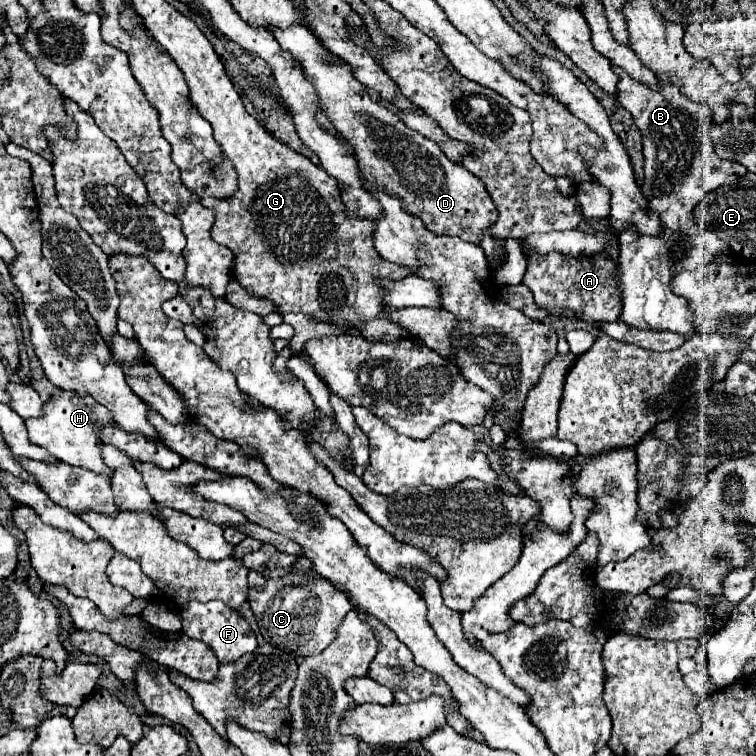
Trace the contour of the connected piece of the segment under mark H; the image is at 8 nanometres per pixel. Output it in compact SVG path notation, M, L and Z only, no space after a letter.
M60 392L60 394L52 396L44 404L44 412L40 418L26 420L28 438L34 444L44 446L60 462L80 466L80 468L92 470L96 474L110 476L112 468L108 468L102 460L102 450L100 450L102 442L98 436L98 432L106 424L116 424L116 422L112 418L112 414L108 414L108 410L104 410L104 406L100 406L92 396L80 396L80 394L72 394L72 392Z

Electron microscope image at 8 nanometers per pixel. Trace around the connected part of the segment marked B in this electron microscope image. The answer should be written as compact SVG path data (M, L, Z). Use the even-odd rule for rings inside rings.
M612 66L612 70L618 74L618 100L620 104L634 116L636 126L642 132L642 142L644 142L644 184L642 184L642 194L648 202L648 212L656 212L662 222L662 234L658 236L640 236L636 228L630 224L620 236L620 256L618 256L618 290L622 296L622 314L620 320L634 328L648 328L648 330L672 330L678 334L692 334L692 310L688 310L688 300L682 296L676 296L670 288L672 278L678 274L678 270L684 270L686 264L692 264L692 268L698 266L698 260L714 260L714 262L724 262L724 258L732 260L734 252L726 246L724 240L716 236L712 230L704 230L696 224L694 208L696 204L704 198L704 194L732 184L736 180L742 180L750 174L748 168L742 164L734 164L730 160L718 158L718 154L712 148L712 142L708 138L710 126L712 126L712 112L708 106L692 102L688 96L680 94L678 86L672 86L666 78L666 74L658 76L658 90L652 90L644 86L642 82L634 82L634 78L628 76L628 72L620 70L620 66Z

